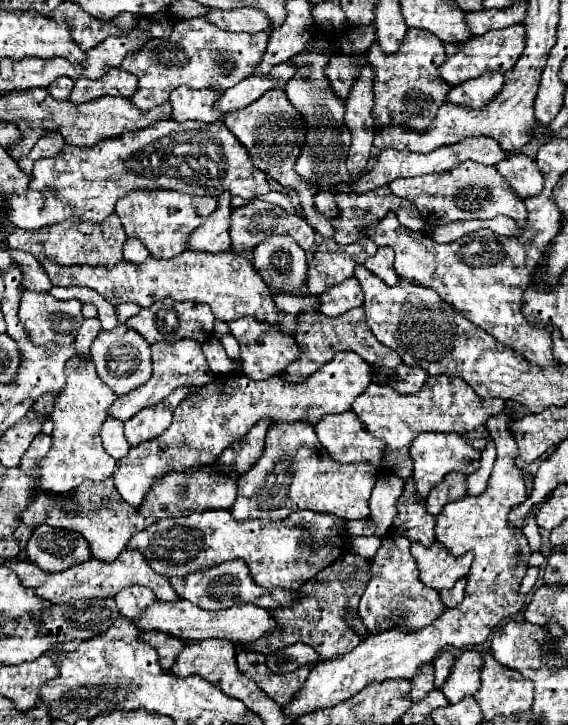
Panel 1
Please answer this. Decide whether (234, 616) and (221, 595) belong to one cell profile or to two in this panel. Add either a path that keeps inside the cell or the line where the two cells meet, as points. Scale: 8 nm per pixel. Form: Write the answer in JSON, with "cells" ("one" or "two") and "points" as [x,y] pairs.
{"cells":"two","points":[[180,598],[191,601],[192,604],[207,611],[228,609],[234,604],[253,604],[269,610]]}

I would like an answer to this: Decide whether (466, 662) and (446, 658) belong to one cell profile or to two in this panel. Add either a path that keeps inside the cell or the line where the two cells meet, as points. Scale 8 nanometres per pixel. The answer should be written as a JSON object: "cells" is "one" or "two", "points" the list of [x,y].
{"cells":"two","points":[[440,689],[442,687],[442,684],[446,681],[448,674],[450,673],[451,667],[455,662],[457,653]]}

